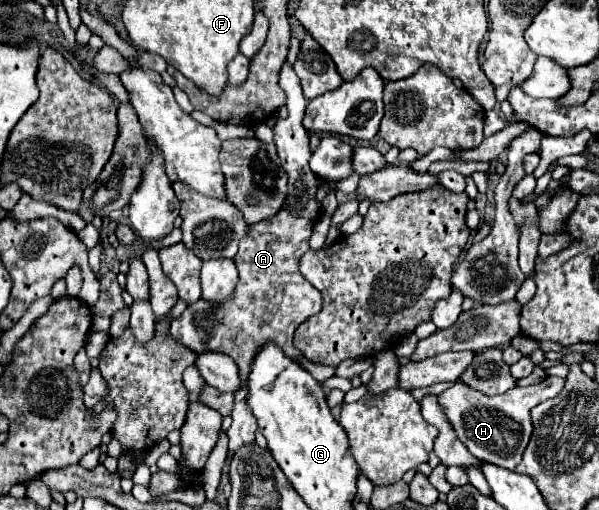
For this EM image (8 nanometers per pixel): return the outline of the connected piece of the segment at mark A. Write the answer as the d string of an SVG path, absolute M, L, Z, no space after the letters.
M284 64L280 72L280 86L288 98L288 118L276 120L272 130L278 158L284 172L288 174L288 202L284 202L284 210L280 210L276 218L268 218L268 222L248 226L248 234L240 240L240 248L236 252L236 268L240 272L240 280L232 298L214 308L210 302L200 298L192 306L188 306L180 318L172 320L170 328L172 338L182 342L196 354L220 352L230 356L238 364L242 387L234 393L234 402L245 399L252 360L256 352L260 352L260 348L268 342L278 342L284 354L298 362L302 354L292 346L294 330L322 308L322 294L312 288L298 270L298 260L310 248L308 240L312 234L312 226L320 216L320 204L316 200L318 178L308 168L312 152L308 148L308 130L302 126L308 100L302 96L300 80L288 64Z

